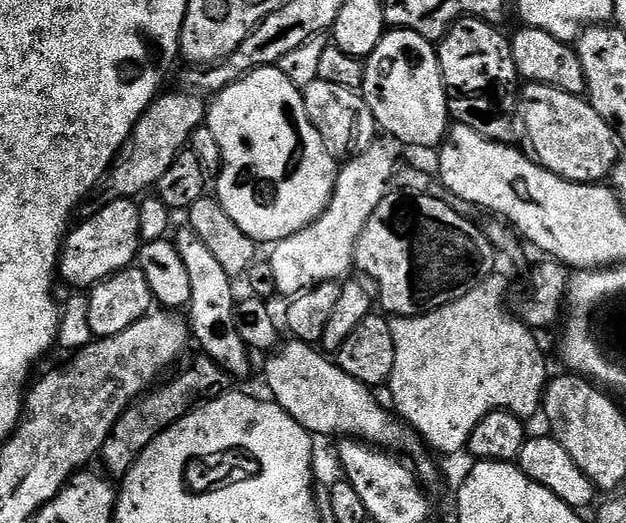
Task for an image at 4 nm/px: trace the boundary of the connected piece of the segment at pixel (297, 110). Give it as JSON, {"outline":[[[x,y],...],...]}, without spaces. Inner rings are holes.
{"outline":[[[279,66],[259,67],[213,99],[216,100],[206,111],[206,125],[220,150],[220,180],[216,183],[214,195],[220,200],[222,209],[230,213],[230,221],[234,221],[234,225],[255,239],[257,244],[275,245],[320,218],[332,200],[338,159],[322,141],[322,133],[314,129],[310,117],[306,117],[303,90],[295,87]]]}

